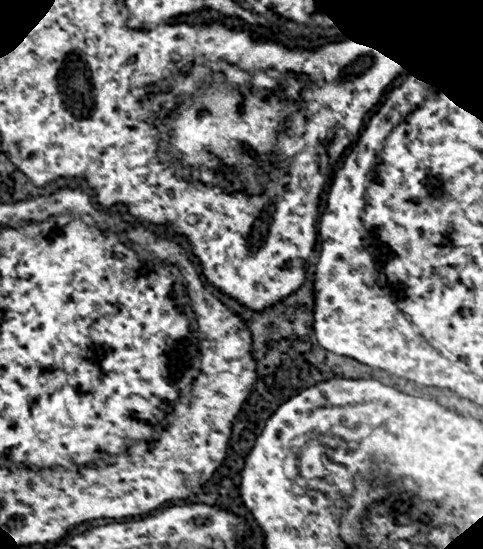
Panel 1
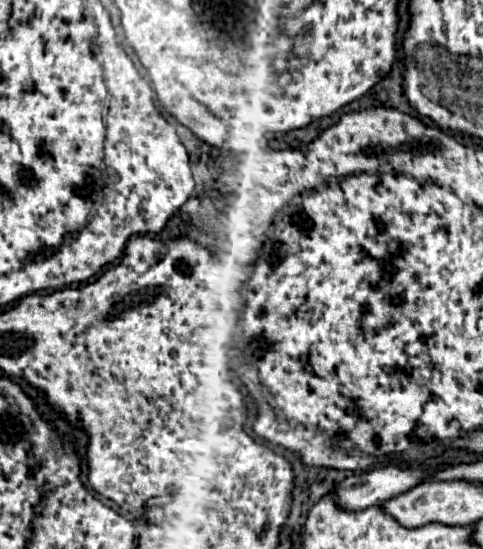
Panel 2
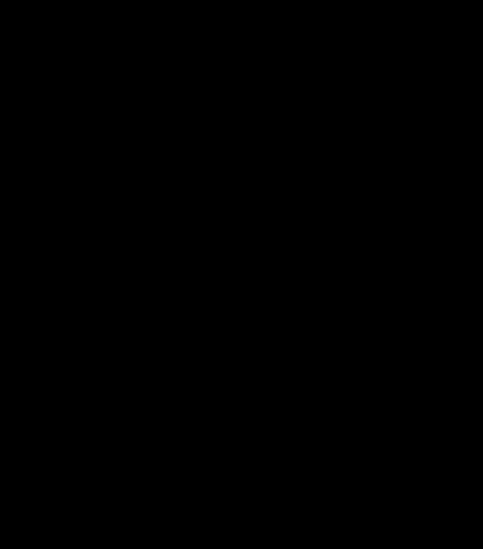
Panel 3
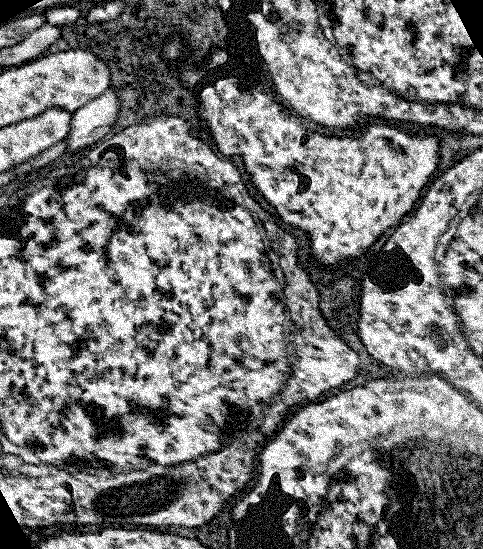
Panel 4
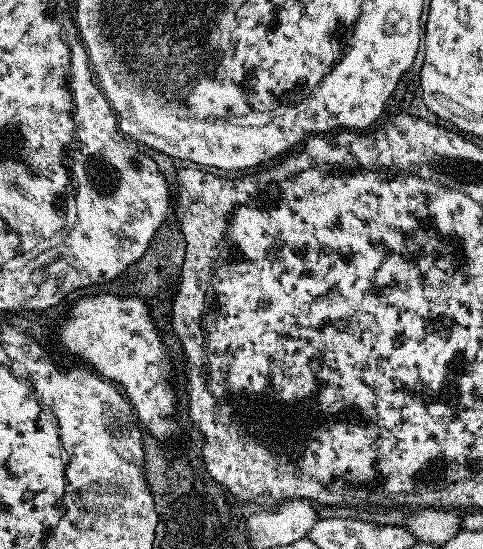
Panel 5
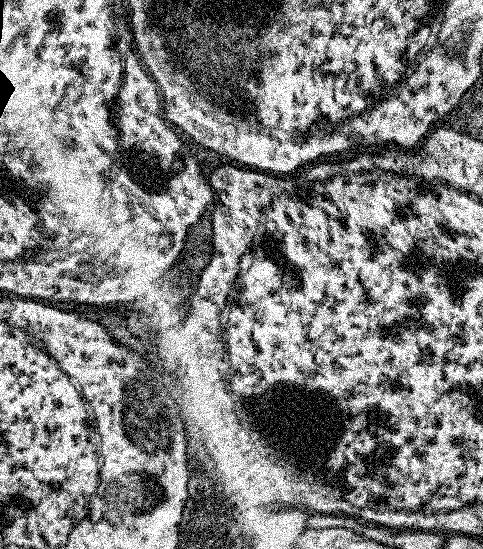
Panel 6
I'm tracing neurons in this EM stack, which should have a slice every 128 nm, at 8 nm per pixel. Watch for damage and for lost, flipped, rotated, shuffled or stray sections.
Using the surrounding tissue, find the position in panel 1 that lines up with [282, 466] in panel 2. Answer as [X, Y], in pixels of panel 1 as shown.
[45, 158]

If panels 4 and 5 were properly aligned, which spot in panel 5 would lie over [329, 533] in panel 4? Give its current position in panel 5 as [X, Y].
[300, 41]

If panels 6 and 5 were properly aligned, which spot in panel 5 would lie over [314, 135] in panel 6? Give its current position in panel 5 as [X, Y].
[261, 135]

